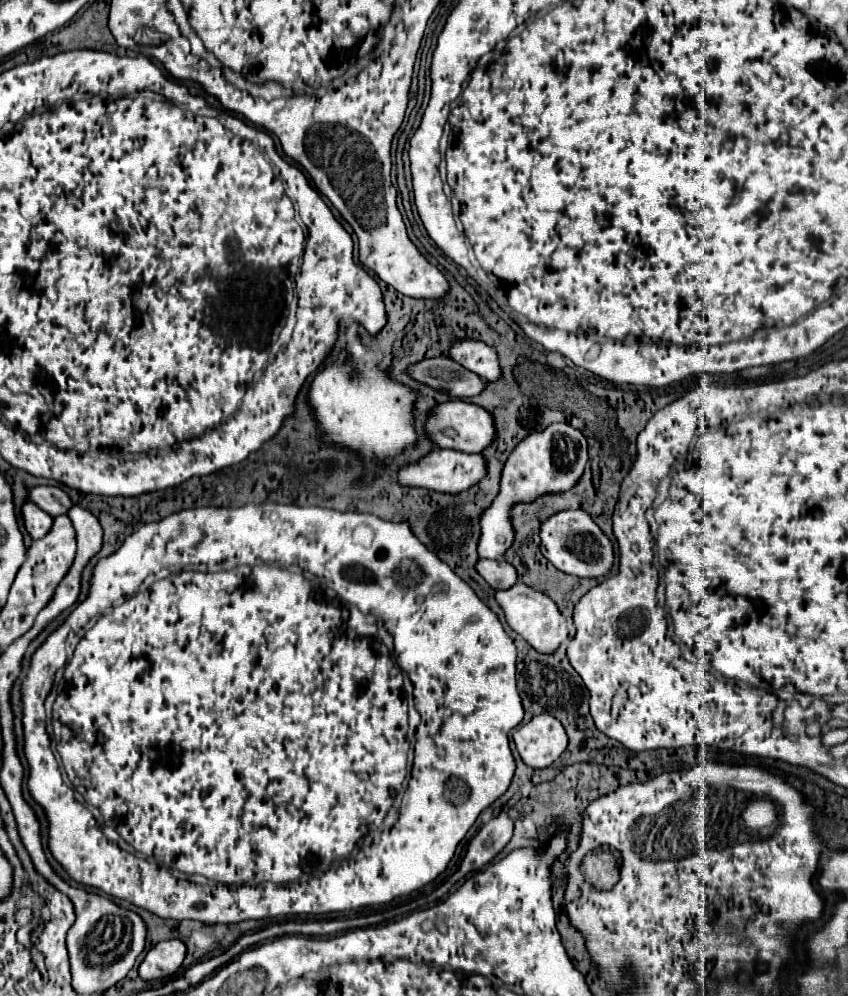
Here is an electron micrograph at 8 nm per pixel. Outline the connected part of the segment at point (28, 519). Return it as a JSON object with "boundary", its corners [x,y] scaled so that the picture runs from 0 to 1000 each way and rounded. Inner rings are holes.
{"boundary":[[[31,504],[26,510],[26,522],[28,522],[28,530],[31,534],[40,540],[47,542],[50,538],[57,536],[57,530],[61,528],[61,518],[57,518],[52,512],[47,512],[42,506]]]}

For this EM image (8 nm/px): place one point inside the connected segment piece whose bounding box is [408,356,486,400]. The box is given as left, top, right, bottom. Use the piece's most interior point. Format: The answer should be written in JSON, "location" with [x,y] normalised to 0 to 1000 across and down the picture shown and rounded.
{"location":[524,376]}

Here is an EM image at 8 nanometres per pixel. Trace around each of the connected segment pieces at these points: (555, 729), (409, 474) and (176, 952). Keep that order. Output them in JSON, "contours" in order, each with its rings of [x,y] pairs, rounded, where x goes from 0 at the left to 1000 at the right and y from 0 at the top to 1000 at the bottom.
{"contours":[[[[634,717],[606,737],[616,763],[627,771],[646,771],[670,747],[670,739],[660,723],[649,717]]],[[[512,450],[502,458],[498,458],[493,464],[474,468],[469,474],[469,486],[472,488],[486,488],[486,490],[505,490],[514,494],[538,496],[545,492],[552,492],[557,486],[568,482],[573,478],[573,464],[566,456],[547,456],[538,452],[519,452]]],[[[212,944],[186,946],[175,954],[167,968],[163,970],[165,982],[184,984],[184,982],[203,980],[212,972],[217,960],[219,960],[219,950]]]]}

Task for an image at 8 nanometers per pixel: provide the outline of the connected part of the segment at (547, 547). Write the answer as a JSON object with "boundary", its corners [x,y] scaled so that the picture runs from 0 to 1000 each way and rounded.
{"boundary":[[[663,512],[646,518],[637,528],[637,554],[658,572],[667,576],[679,576],[684,580],[712,578],[719,574],[724,564],[722,544],[689,512]]]}

